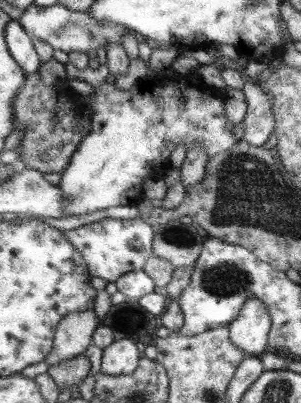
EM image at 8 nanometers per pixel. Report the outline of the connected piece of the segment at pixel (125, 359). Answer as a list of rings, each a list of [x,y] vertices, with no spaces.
[[[114,340],[103,349],[101,372],[106,375],[130,375],[138,367],[142,356],[134,340]]]

